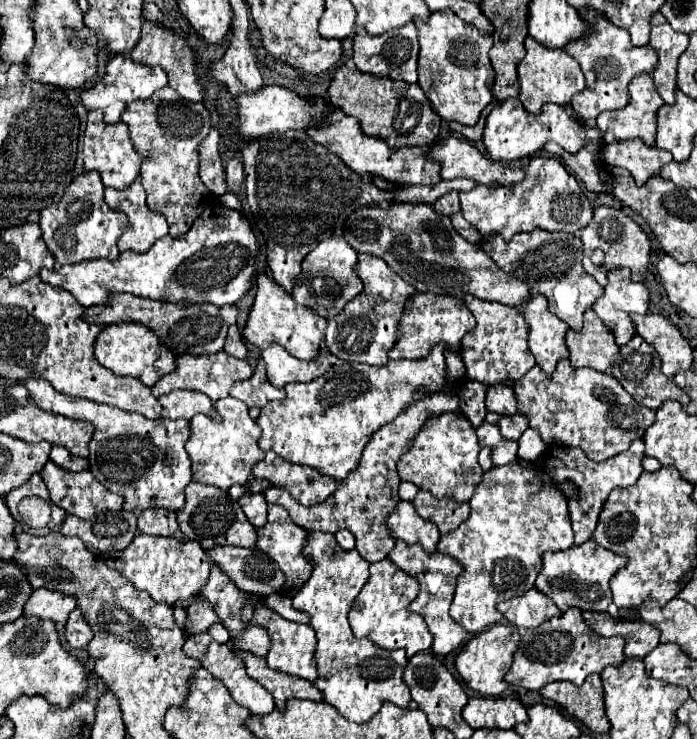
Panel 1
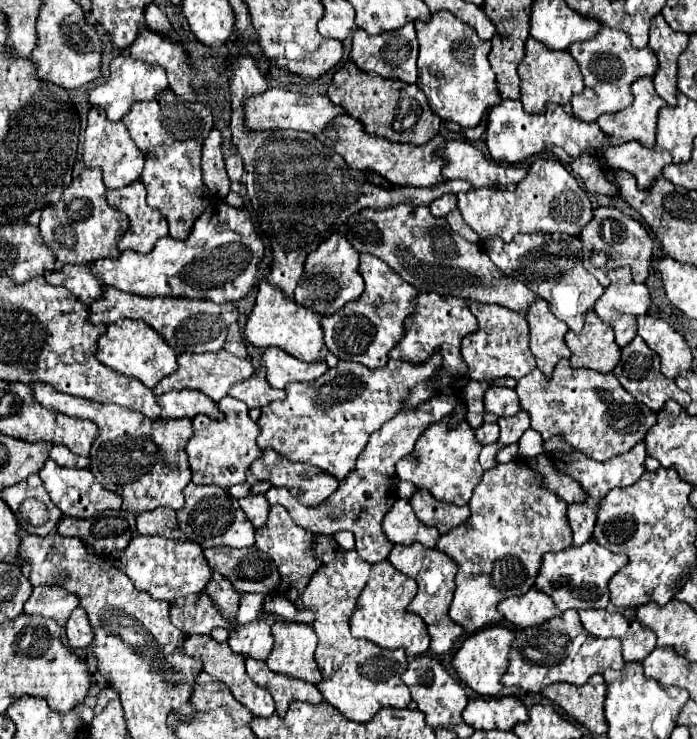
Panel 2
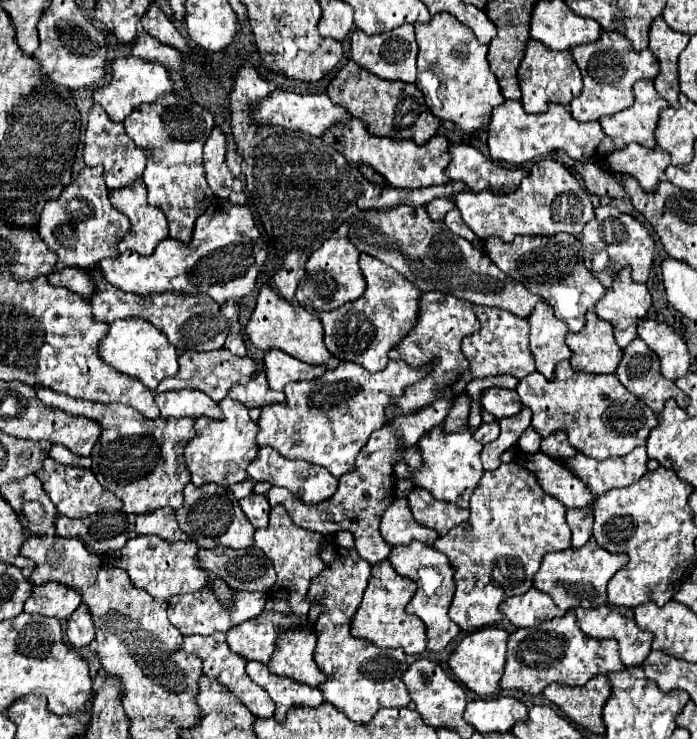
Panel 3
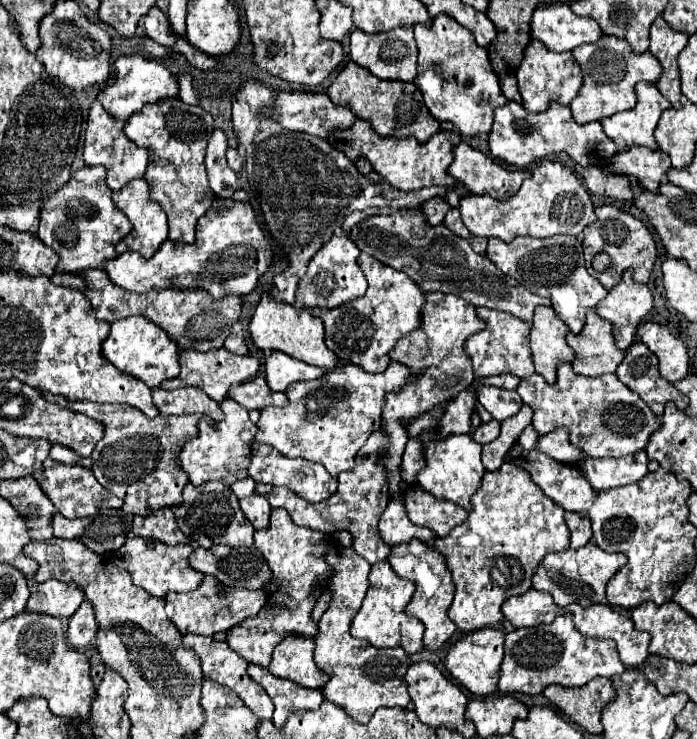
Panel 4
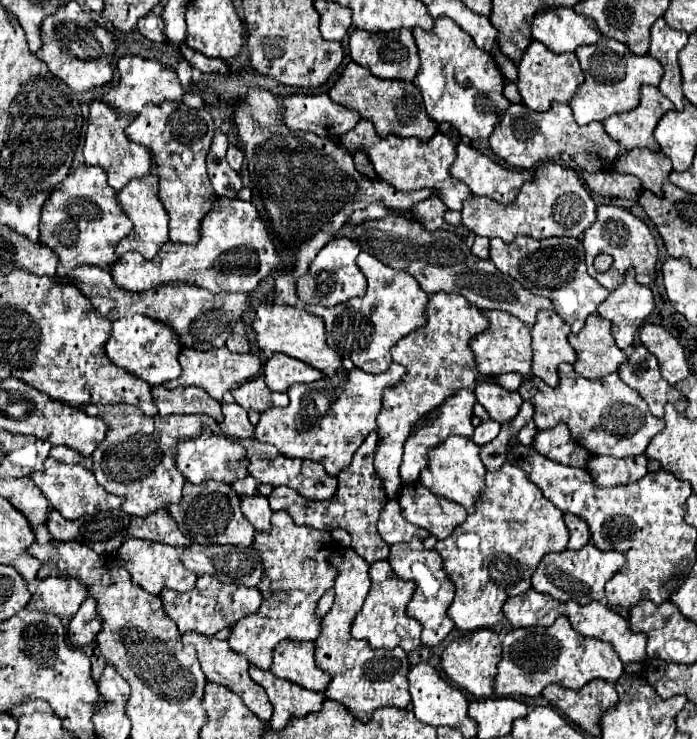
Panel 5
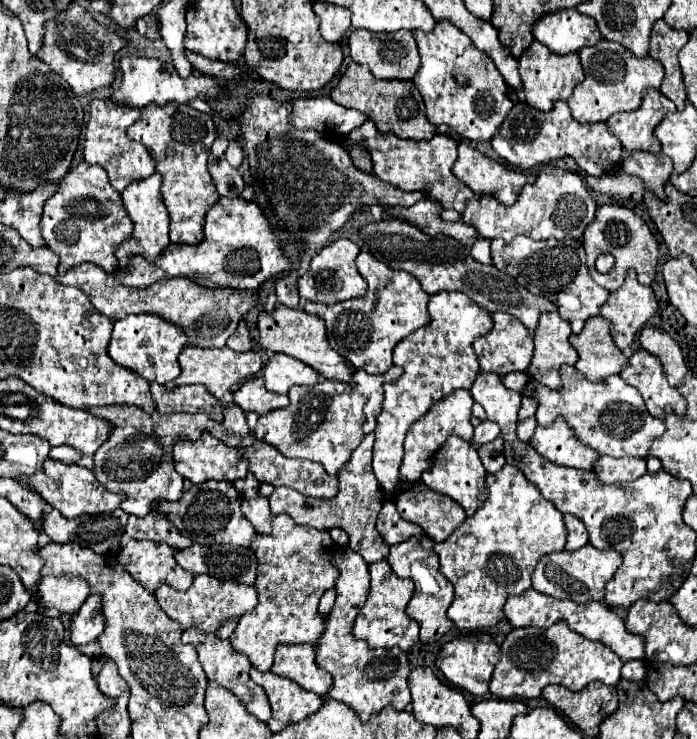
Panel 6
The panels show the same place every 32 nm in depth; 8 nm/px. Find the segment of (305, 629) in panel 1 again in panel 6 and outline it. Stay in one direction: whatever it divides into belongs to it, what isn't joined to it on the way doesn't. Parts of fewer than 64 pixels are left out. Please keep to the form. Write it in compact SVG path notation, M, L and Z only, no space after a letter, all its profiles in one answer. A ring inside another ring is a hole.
M306 644L280 646L276 650L272 672L284 678L292 678L304 690L314 692L324 700L332 688L332 676L324 672L324 668L318 668L314 658L316 658L314 646Z

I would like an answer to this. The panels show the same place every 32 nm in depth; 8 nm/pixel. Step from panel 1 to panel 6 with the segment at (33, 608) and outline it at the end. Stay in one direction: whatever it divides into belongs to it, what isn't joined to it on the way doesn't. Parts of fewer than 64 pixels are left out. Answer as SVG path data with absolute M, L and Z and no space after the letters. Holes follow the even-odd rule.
M74 574L44 576L38 584L38 604L42 608L56 608L58 612L76 614L86 598L92 594L90 586Z

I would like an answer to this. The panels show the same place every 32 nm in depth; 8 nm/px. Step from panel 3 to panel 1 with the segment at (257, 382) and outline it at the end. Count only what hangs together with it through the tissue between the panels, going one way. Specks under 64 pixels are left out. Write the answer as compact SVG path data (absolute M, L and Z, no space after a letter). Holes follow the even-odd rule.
M260 360L252 378L234 384L230 388L230 396L236 398L236 400L242 400L248 408L252 408L252 406L262 408L272 400L284 400L286 394L284 394L284 390L268 384L268 378L266 378L266 372L264 372L264 362Z

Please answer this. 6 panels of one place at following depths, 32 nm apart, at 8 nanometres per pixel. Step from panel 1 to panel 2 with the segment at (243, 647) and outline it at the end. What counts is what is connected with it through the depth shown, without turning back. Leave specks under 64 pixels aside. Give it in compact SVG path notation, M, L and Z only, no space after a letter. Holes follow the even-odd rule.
M262 614L258 620L236 626L228 632L228 646L242 656L250 656L256 660L266 660L274 646L272 624L276 620L286 620L280 614Z

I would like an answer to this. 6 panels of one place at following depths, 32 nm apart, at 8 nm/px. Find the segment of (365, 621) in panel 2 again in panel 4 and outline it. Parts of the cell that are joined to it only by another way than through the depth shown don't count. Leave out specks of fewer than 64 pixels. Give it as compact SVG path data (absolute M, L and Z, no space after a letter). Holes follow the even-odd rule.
M388 560L372 564L372 570L370 570L370 588L366 592L362 608L354 616L350 634L354 638L368 640L374 648L396 648L396 646L402 646L406 650L406 654L420 652L424 648L422 646L424 626L420 624L420 620L410 618L404 612L406 604L410 602L410 598L414 594L414 590L416 590L414 582L398 578L396 572L392 570L392 566L388 564Z

